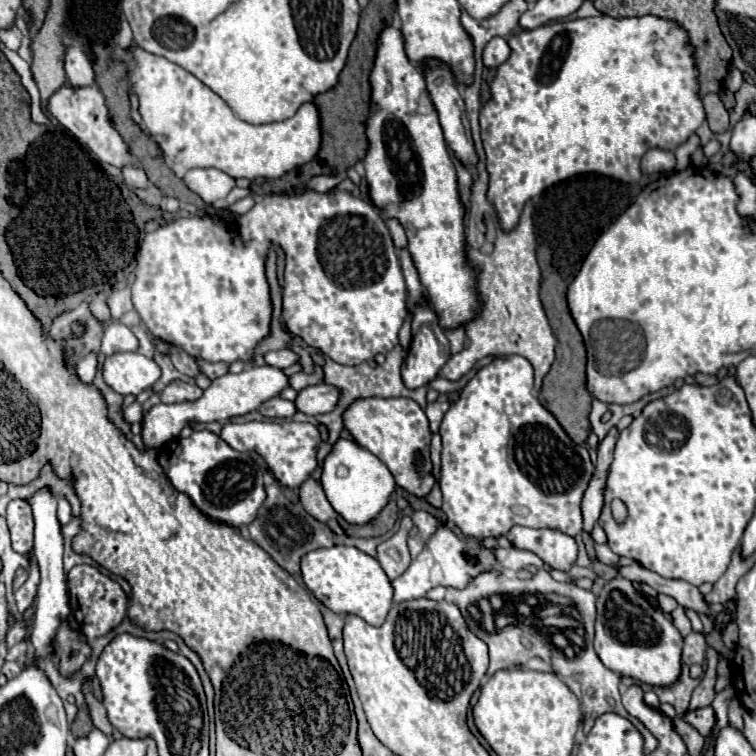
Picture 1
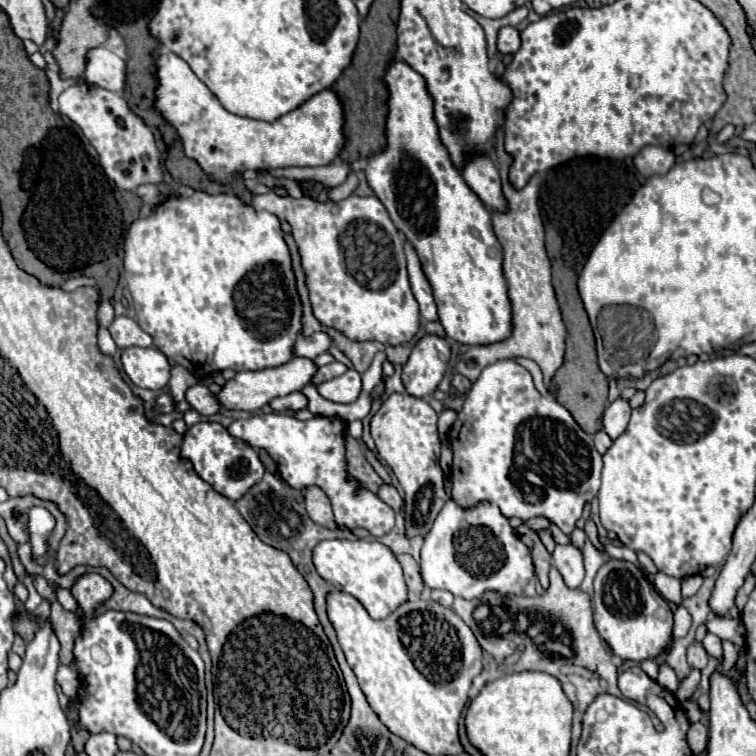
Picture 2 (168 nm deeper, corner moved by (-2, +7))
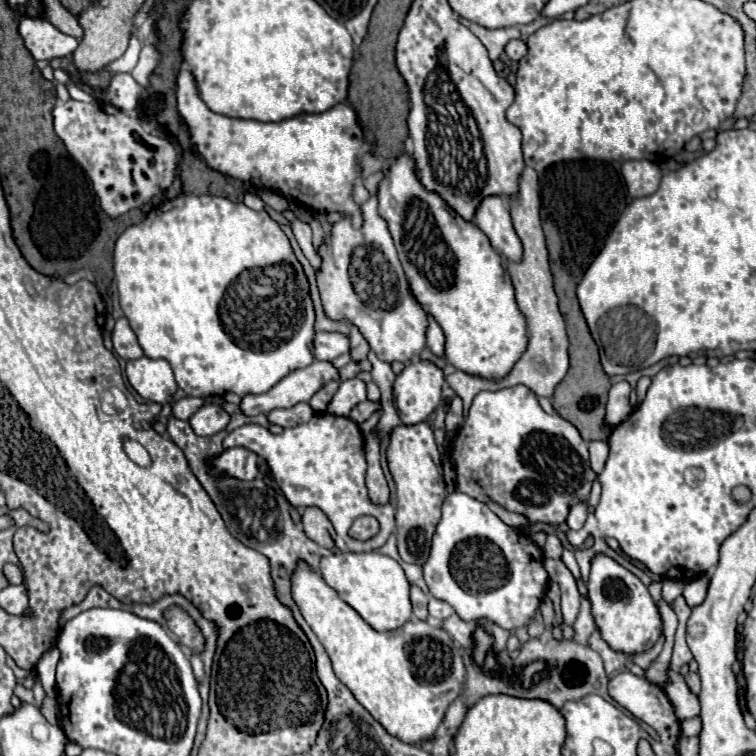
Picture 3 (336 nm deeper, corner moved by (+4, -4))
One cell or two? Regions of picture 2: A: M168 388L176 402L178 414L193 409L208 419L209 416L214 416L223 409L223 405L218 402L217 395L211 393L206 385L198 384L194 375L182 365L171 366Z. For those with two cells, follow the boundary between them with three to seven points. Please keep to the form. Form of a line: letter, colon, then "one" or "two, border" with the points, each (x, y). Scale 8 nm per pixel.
A: two, border (197, 383), (190, 386), (184, 393), (185, 400), (192, 408)

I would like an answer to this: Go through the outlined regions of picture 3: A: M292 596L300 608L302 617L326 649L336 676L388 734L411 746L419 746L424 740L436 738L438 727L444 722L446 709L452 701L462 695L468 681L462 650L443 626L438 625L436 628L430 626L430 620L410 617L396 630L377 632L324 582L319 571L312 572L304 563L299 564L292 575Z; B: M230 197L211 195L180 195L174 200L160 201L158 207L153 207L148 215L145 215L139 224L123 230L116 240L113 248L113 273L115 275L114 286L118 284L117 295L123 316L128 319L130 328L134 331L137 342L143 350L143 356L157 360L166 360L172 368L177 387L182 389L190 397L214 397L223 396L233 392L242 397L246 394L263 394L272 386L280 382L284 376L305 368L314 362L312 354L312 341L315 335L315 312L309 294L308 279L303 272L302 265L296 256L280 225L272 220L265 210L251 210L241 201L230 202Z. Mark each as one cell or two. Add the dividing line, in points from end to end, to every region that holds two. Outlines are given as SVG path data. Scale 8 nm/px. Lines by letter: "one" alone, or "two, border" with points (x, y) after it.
A: one
B: one

